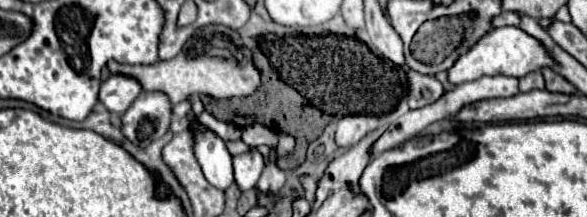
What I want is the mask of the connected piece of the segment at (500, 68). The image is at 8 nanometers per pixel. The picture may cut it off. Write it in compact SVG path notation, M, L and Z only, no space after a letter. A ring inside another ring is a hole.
M499 27L487 33L469 53L461 55L459 61L447 71L449 81L455 85L461 85L465 81L475 81L483 75L513 75L523 77L533 71L541 71L543 67L555 69L555 59L547 55L547 47L539 43L533 35L527 35L527 31L519 31L519 27Z

